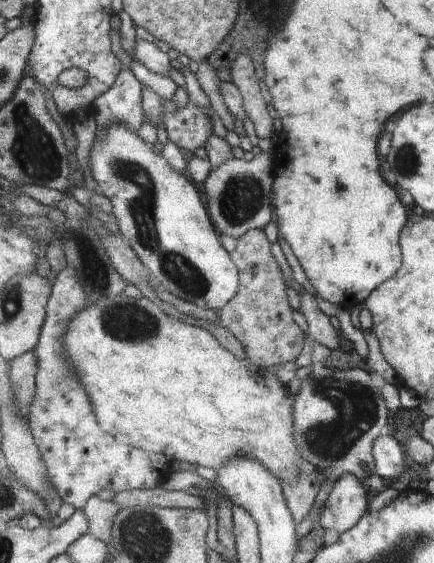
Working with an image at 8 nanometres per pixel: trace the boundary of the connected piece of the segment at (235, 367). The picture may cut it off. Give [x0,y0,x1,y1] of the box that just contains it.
[64,294,304,482]

